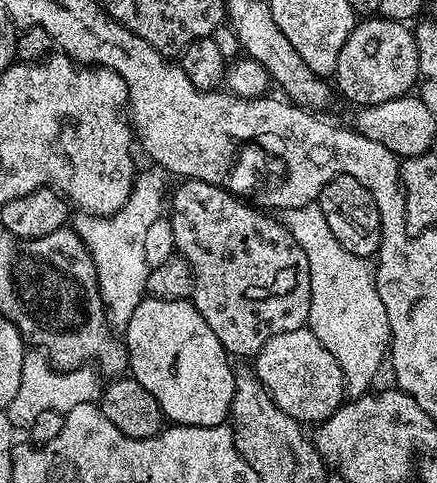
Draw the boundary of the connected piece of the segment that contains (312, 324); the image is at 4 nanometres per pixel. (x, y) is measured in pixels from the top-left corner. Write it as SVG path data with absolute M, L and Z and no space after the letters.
M306 203L297 209L285 209L279 214L281 221L294 235L298 247L306 251L310 267L310 311L307 328L320 340L322 347L338 359L344 372L344 387L349 398L369 392L372 381L372 308L377 308L376 278L364 269L352 269L354 258L326 224L319 204Z

